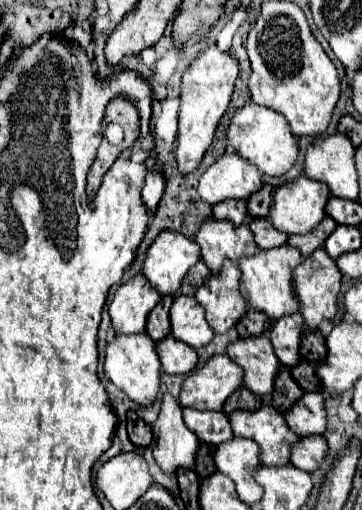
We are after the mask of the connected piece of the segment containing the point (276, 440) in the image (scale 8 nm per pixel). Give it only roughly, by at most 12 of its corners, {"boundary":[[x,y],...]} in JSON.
{"boundary":[[272,405],[228,415],[258,443],[262,465],[290,463],[298,441]]}

